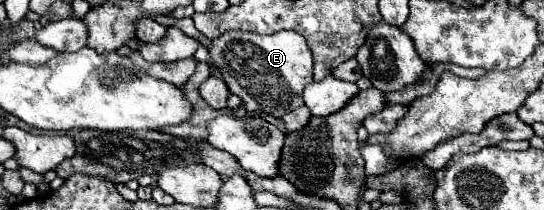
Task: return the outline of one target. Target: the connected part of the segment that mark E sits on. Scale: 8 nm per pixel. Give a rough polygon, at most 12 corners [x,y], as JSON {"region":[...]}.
{"region":[[227,31],[215,75],[249,111],[305,105],[313,57],[303,35]]}

